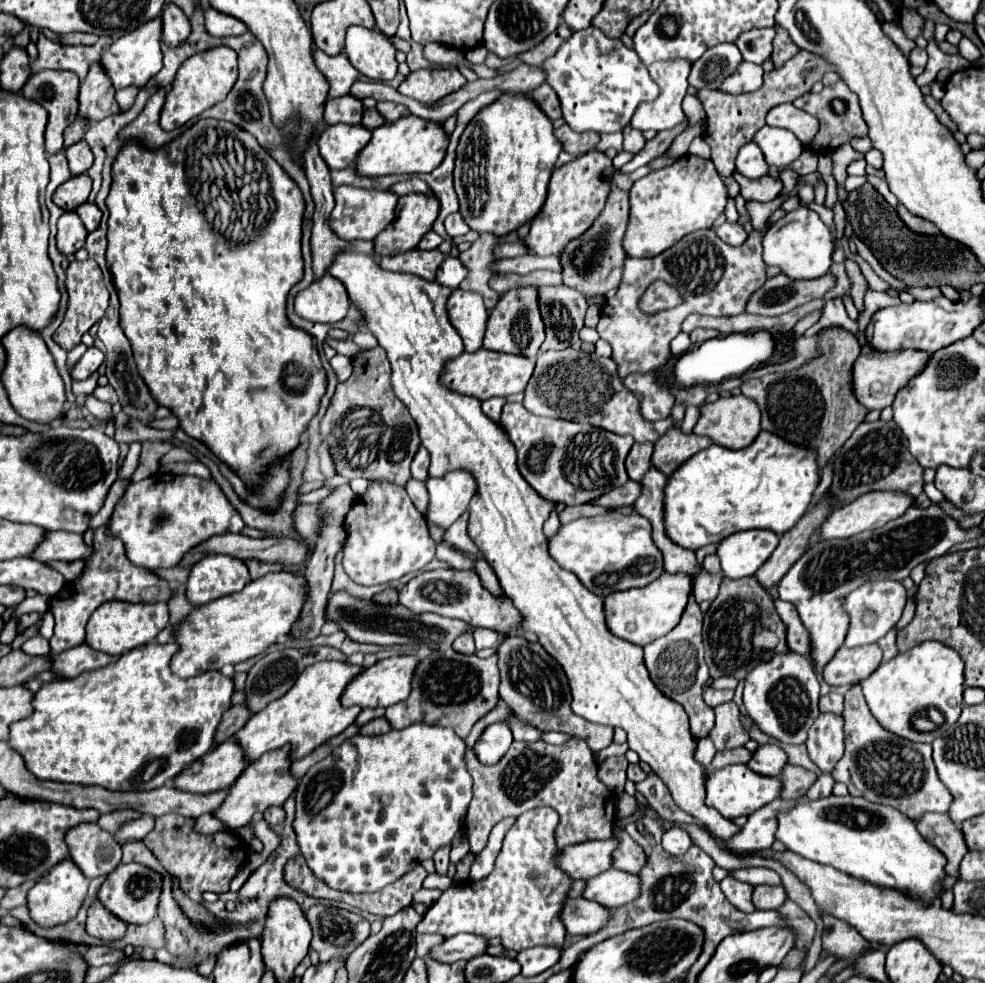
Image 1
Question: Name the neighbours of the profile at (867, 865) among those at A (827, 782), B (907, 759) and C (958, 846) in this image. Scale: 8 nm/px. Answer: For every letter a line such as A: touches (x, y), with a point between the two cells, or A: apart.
A: touches (818, 797)
B: touches (882, 805)
C: touches (932, 846)

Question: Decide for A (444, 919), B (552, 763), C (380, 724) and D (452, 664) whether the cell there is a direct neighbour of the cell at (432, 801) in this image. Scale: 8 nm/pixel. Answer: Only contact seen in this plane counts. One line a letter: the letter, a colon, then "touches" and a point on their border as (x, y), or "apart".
A: apart
B: touches (471, 786)
C: touches (377, 734)
D: touches (431, 724)

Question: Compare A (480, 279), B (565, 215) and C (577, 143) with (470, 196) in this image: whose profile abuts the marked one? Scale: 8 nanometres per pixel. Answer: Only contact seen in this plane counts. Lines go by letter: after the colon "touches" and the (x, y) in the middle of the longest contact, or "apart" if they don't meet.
A: touches (491, 235)
B: touches (546, 195)
C: touches (557, 139)

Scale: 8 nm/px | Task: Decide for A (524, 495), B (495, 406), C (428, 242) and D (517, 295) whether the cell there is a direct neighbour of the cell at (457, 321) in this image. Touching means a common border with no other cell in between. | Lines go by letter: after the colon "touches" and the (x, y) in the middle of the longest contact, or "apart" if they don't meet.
A: touches (452, 324)
B: apart
C: apart
D: touches (485, 329)

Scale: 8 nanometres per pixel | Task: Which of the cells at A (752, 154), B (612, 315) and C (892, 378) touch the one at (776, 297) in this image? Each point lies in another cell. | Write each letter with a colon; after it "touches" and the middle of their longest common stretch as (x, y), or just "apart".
A: apart
B: touches (752, 295)
C: apart

